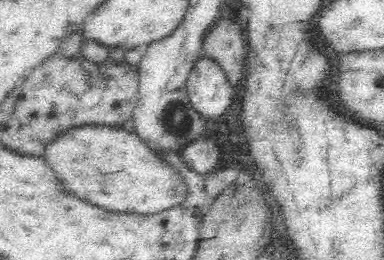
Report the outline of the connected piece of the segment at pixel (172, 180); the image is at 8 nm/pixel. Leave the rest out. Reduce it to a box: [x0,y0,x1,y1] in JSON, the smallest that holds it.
[42,126,187,212]

